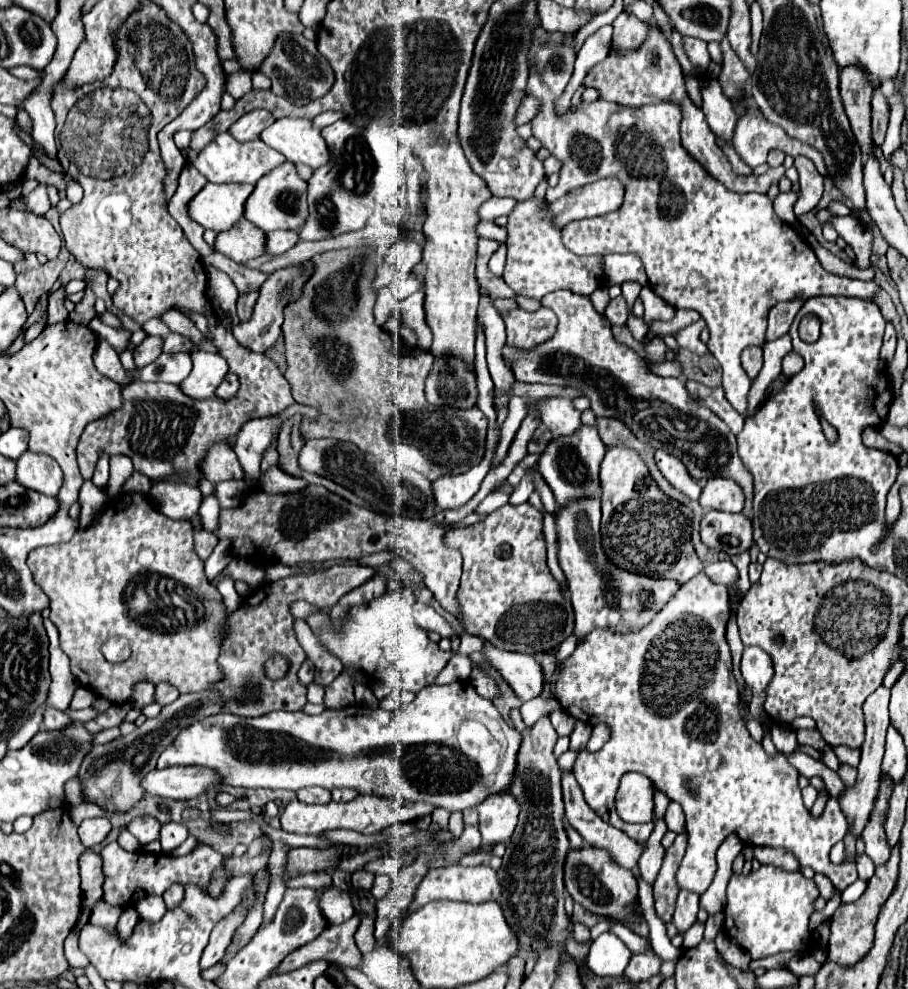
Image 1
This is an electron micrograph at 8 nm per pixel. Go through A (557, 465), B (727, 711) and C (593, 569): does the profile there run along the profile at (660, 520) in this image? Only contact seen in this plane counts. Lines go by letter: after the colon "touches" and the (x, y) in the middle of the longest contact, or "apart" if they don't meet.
A: touches (599, 471)
B: touches (692, 577)
C: touches (617, 565)

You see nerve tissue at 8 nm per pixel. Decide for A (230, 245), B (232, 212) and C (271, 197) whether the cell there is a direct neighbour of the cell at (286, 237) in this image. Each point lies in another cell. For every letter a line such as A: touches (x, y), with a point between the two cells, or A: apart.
A: touches (263, 242)
B: apart
C: touches (283, 229)

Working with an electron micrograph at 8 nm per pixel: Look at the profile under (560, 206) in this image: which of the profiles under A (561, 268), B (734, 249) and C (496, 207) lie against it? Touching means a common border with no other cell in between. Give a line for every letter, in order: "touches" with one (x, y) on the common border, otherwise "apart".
A: touches (551, 217)
B: touches (585, 185)
C: apart

